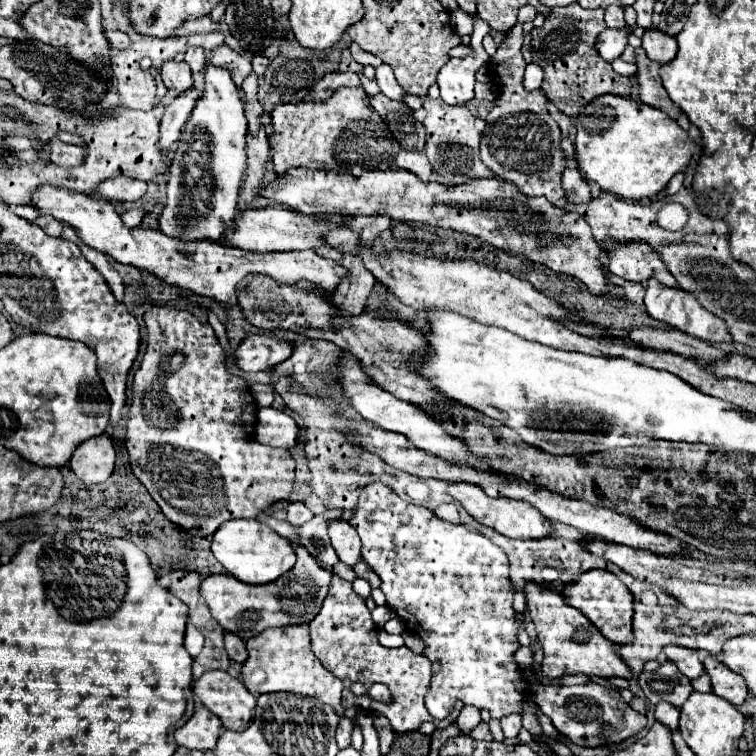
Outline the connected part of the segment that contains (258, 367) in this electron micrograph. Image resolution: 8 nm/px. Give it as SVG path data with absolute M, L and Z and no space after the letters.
M248 335L234 351L234 363L246 373L258 373L282 363L290 353L292 345L288 341L268 335Z

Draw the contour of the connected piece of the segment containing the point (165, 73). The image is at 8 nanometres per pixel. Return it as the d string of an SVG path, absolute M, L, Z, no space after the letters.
M168 61L168 63L164 63L160 67L160 75L164 79L164 85L170 91L182 93L182 91L186 91L186 89L192 87L192 73L190 73L190 67L186 63Z

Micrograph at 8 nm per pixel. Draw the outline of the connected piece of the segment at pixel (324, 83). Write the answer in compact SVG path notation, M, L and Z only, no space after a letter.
M330 73L326 77L322 77L316 87L310 93L310 99L314 101L326 101L334 89L338 87L360 87L360 79L356 73Z

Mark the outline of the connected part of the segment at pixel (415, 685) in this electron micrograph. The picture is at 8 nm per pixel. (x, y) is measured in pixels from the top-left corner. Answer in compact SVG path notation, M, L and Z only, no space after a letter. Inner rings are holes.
M340 577L332 579L330 591L324 599L320 613L310 621L310 641L312 641L312 651L320 659L322 667L328 669L334 677L338 677L346 687L342 693L344 709L364 707L366 711L382 713L390 721L390 727L396 733L418 731L424 721L432 721L438 729L444 729L456 721L460 709L464 707L464 705L454 705L452 713L444 721L434 721L432 715L428 715L428 709L424 705L424 695L430 687L430 677L432 677L430 661L424 655L412 653L406 646L394 649L382 647L378 643L378 629L370 617L370 609L366 607L364 599L354 593L352 583ZM318 633L322 635L318 637ZM356 681L364 683L366 687L374 683L384 683L392 693L392 701L380 703L370 695L362 695L362 697L352 695L348 687Z

